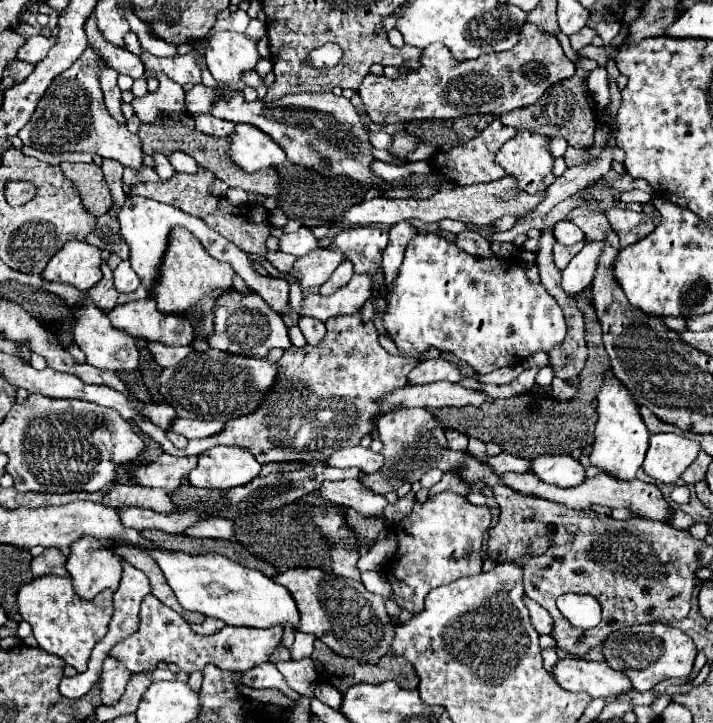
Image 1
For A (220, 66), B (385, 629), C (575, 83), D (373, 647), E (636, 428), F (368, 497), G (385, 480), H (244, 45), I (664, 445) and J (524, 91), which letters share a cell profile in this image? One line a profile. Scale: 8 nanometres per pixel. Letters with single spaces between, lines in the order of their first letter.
A H
B D
C
E
F
G
I
J

